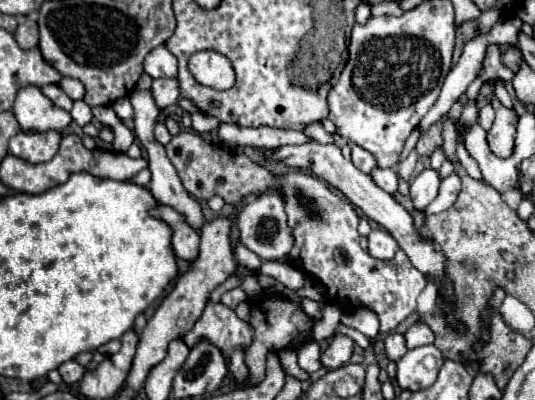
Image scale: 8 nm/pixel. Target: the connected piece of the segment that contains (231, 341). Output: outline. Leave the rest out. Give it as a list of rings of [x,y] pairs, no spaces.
[[[209,301],[201,319],[189,333],[185,333],[183,341],[187,347],[193,347],[193,343],[199,343],[201,339],[211,341],[229,359],[229,371],[233,377],[237,381],[245,381],[247,367],[243,363],[243,347],[251,343],[251,335],[251,327],[241,321],[233,309],[223,303]]]

